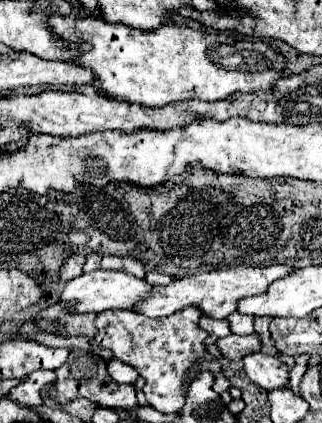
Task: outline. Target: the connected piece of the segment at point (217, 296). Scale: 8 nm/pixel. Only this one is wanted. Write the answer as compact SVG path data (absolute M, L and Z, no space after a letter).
M276 264L276 266L236 266L236 268L212 270L212 272L204 272L204 274L186 276L182 280L174 280L170 286L156 286L154 292L150 294L150 298L140 302L138 306L134 306L134 310L140 312L140 314L146 314L150 318L160 318L160 316L170 316L170 314L174 314L174 312L178 312L182 308L196 306L206 316L216 318L216 320L224 320L232 312L238 310L238 300L254 296L254 294L264 294L266 288L274 280L288 276L292 270L294 268L290 268L286 264Z

